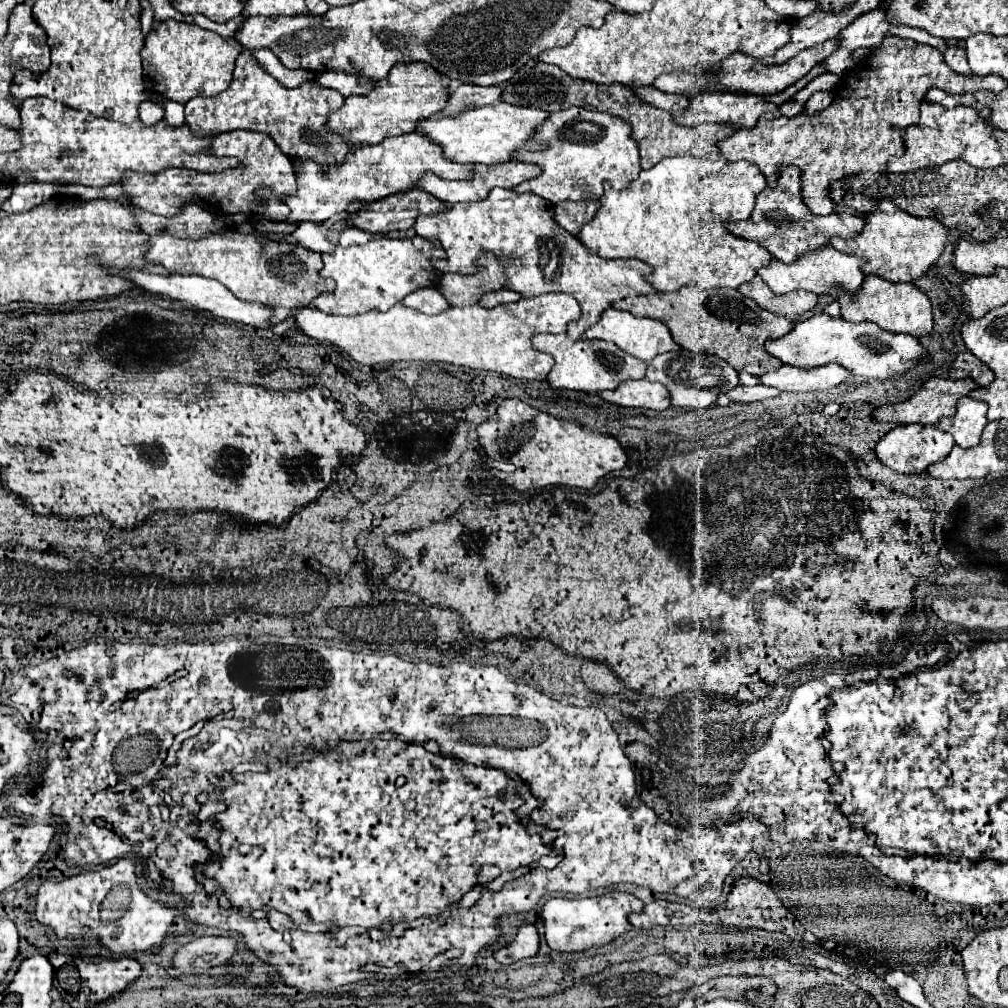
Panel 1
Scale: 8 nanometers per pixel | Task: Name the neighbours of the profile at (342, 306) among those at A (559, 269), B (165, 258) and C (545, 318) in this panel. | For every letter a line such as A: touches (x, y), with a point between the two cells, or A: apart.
A: touches (434, 257)
B: touches (324, 277)
C: touches (356, 313)

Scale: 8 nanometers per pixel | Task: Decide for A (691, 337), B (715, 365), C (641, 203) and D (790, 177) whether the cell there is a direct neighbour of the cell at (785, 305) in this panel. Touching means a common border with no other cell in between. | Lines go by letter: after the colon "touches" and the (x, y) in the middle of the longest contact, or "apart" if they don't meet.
A: touches (764, 308)
B: apart
C: touches (748, 281)
D: apart

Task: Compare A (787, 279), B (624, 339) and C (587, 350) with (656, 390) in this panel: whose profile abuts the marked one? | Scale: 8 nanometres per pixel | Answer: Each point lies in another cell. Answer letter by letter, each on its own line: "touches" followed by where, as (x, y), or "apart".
A: apart
B: apart
C: touches (621, 384)

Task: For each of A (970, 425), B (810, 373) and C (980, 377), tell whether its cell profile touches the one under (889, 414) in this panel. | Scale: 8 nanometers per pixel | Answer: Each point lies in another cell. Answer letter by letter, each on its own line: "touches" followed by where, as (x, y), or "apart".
A: touches (955, 410)
B: apart
C: touches (963, 378)

